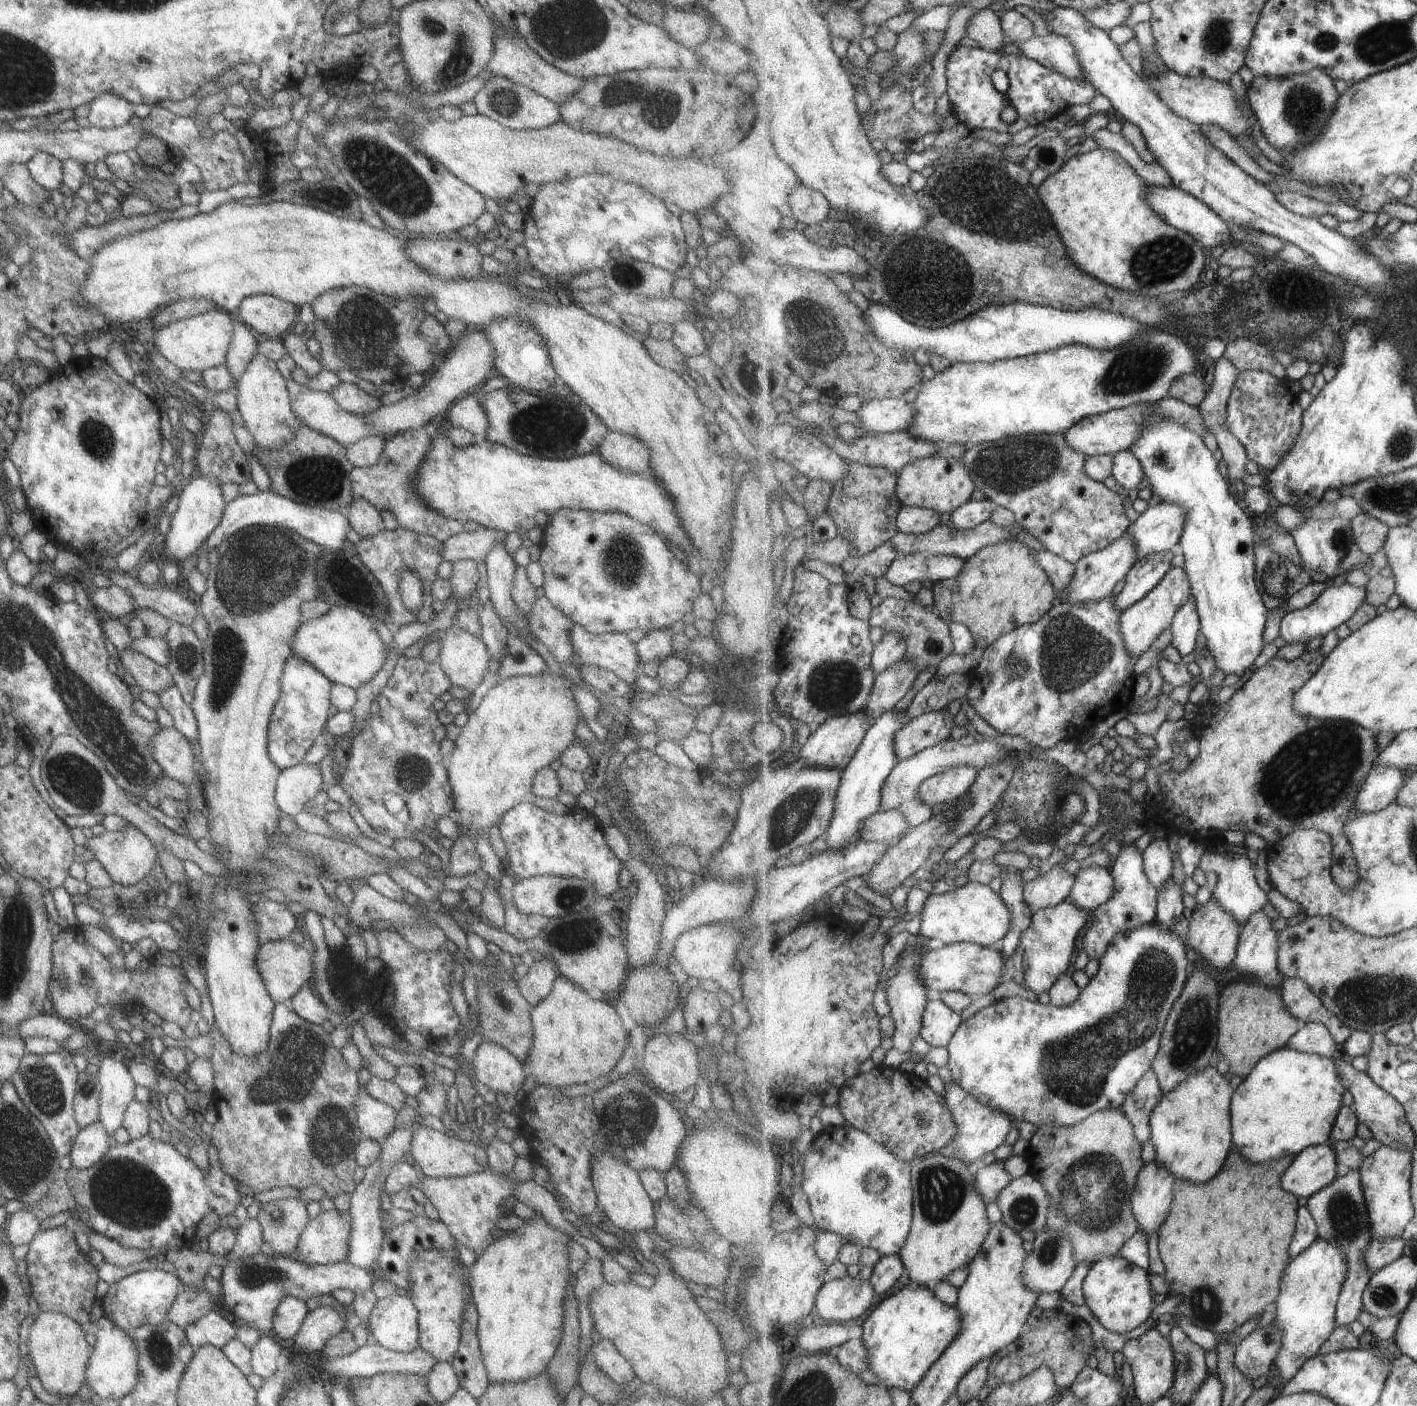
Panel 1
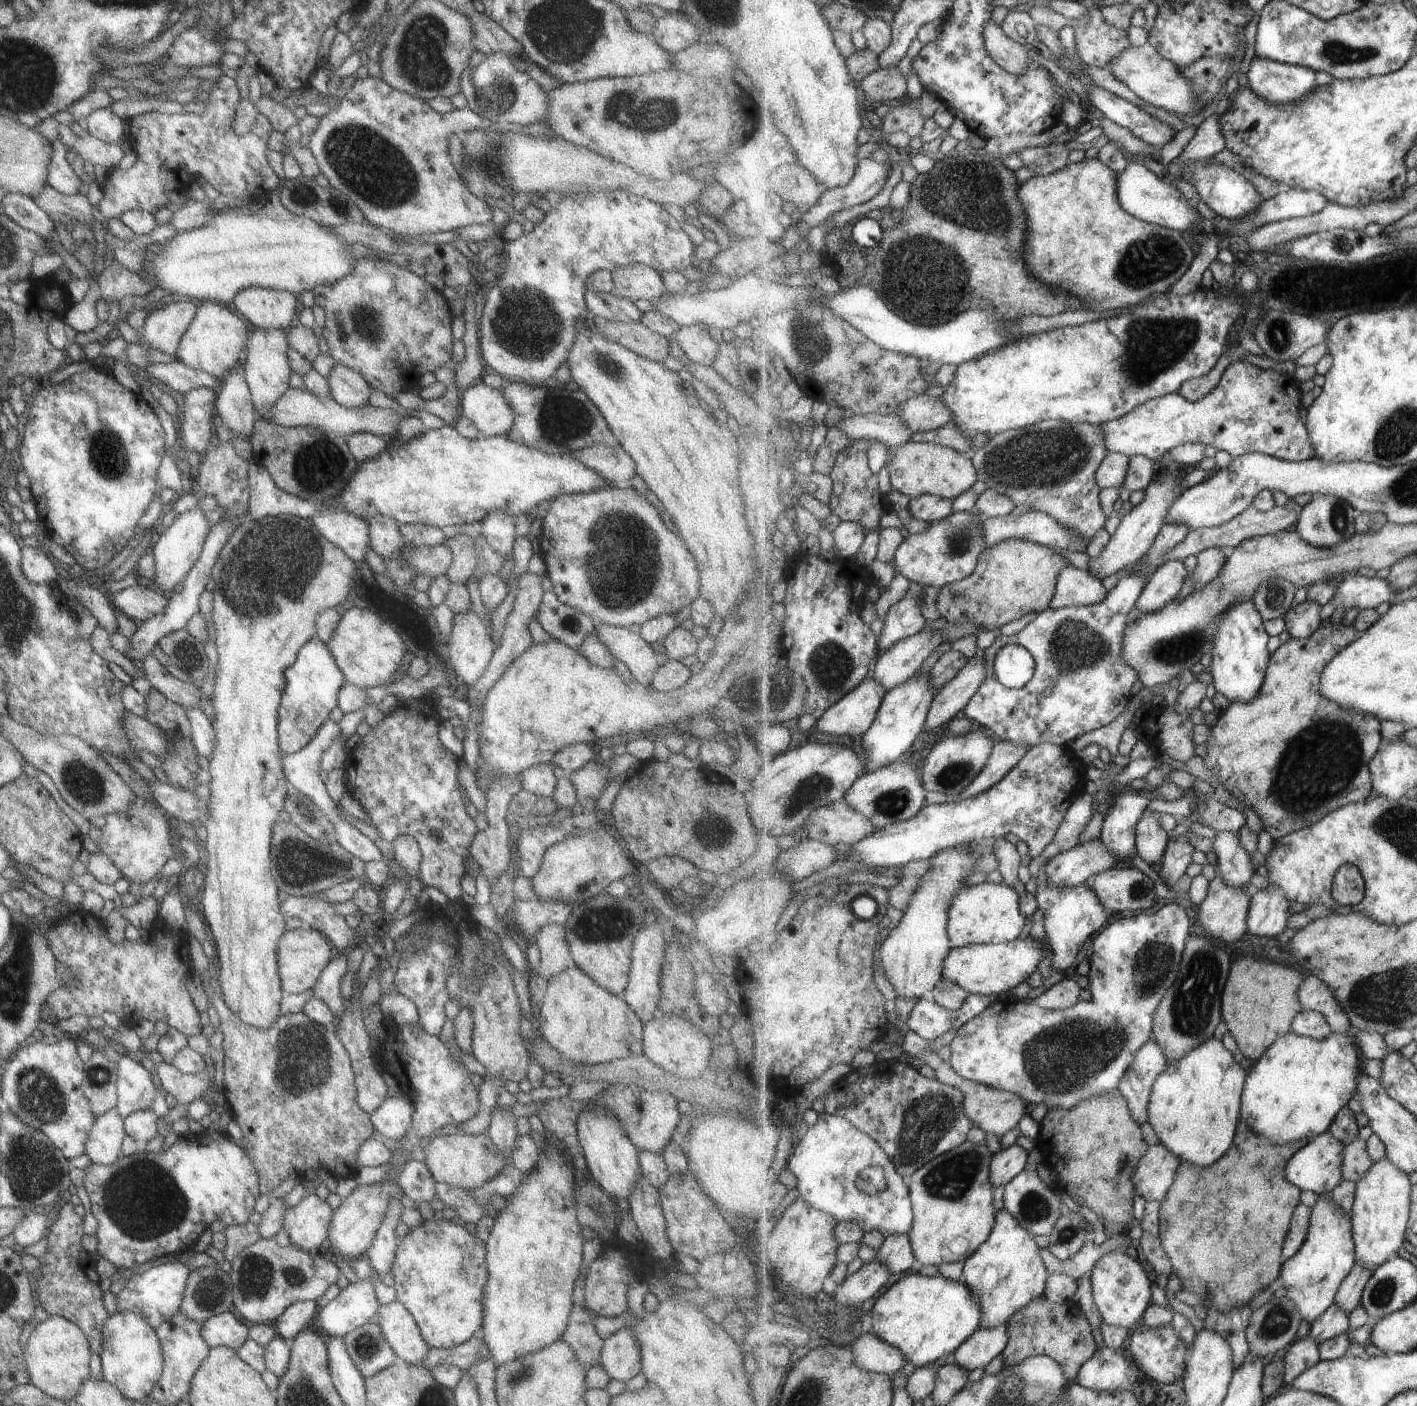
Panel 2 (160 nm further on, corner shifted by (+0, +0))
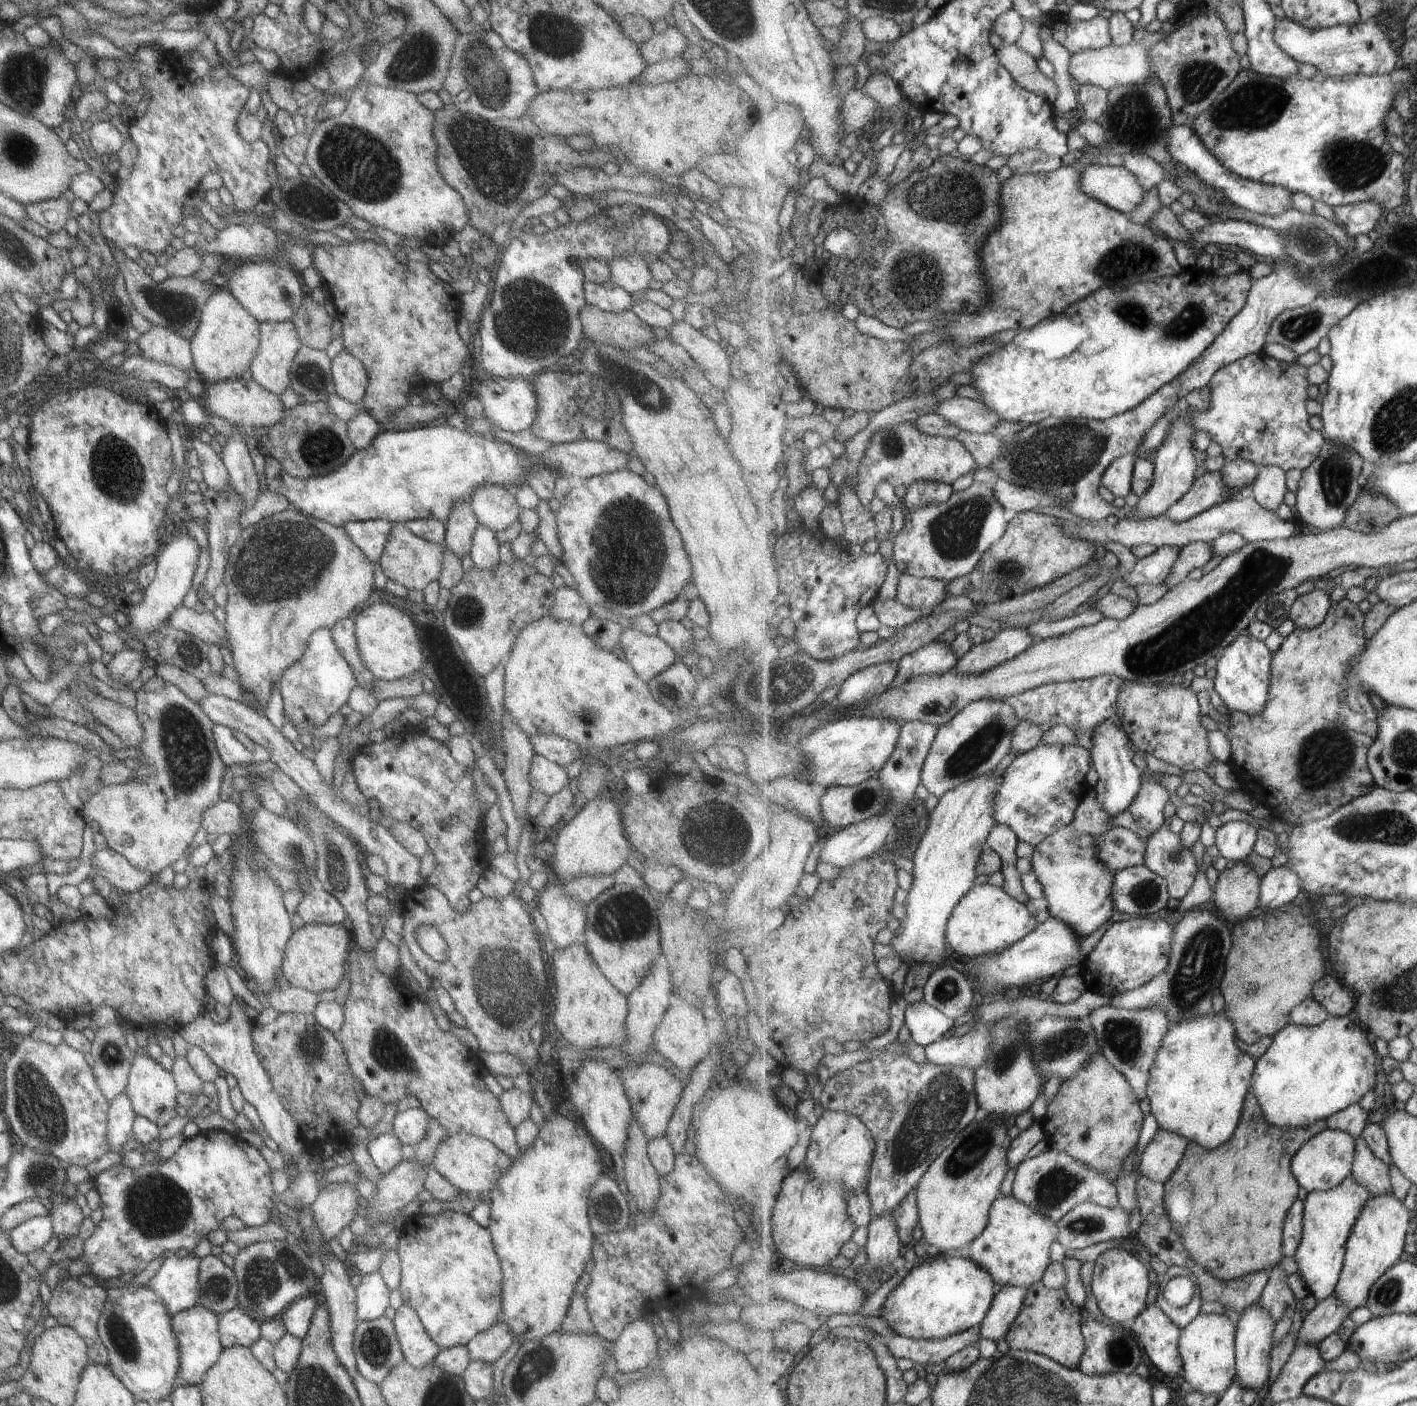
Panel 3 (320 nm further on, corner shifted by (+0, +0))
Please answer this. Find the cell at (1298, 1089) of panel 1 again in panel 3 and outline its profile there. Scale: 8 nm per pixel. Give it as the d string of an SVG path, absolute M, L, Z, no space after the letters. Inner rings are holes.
M1330 1016L1324 1023L1317 1026L1301 1026L1290 1022L1283 1030L1280 1030L1272 1040L1269 1048L1258 1058L1258 1063L1256 1064L1256 1070L1253 1075L1253 1084L1251 1091L1256 1094L1256 1099L1259 1101L1265 1116L1279 1128L1289 1128L1289 1127L1306 1127L1311 1123L1315 1123L1321 1119L1327 1119L1332 1114L1355 1104L1371 1090L1375 1088L1377 1084L1377 1076L1379 1076L1379 1066L1383 1062L1383 1057L1375 1051L1373 1045L1373 1039L1369 1036L1367 1030L1361 1025L1355 1018L1355 1016L1346 1017L1333 1017Z

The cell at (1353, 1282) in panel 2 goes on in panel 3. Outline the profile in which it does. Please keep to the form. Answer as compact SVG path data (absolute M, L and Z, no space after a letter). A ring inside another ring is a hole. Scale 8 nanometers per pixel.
M1335 1295L1318 1301L1312 1310L1302 1318L1303 1322L1298 1330L1298 1340L1304 1345L1317 1345L1328 1336L1337 1332L1343 1320L1349 1316L1350 1310L1337 1300Z

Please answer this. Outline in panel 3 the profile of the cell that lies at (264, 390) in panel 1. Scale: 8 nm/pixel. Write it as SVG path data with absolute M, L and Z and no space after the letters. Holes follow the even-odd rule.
M290 320L259 323L258 331L258 347L249 363L246 377L254 380L260 387L273 394L281 394L289 384L288 374L291 359L302 344L297 338L293 323Z

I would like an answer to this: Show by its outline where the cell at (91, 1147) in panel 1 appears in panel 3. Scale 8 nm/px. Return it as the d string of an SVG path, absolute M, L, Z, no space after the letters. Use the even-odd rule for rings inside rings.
M124 1092L114 1096L108 1102L105 1136L109 1152L119 1154L121 1146L125 1144L131 1134L135 1117L136 1114Z

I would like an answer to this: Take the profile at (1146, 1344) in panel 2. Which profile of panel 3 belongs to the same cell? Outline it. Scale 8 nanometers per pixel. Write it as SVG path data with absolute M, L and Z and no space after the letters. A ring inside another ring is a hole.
M1157 1302L1150 1304L1129 1326L1142 1342L1146 1355L1159 1372L1172 1377L1182 1374L1182 1330Z

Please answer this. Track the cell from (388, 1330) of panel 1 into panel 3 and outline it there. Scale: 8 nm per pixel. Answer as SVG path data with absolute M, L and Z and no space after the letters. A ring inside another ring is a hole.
M400 1305L391 1322L405 1362L415 1368L431 1363L440 1348L426 1335L413 1309Z

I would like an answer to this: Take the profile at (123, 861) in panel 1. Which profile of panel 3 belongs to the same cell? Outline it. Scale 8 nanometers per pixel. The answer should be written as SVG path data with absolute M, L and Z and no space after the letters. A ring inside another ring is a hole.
M154 676L141 683L135 696L133 710L142 730L136 744L141 752L137 759L141 764L133 770L133 778L127 782L98 788L97 793L83 803L83 812L87 819L97 822L98 832L105 838L107 848L123 855L131 866L156 876L160 870L187 853L187 846L202 822L202 812L219 800L219 784L226 765L219 758L212 741L214 724L198 704L176 686Z

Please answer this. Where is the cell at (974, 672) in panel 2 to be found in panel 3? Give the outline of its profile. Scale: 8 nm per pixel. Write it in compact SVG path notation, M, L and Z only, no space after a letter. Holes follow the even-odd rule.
M1009 627L997 633L991 640L973 645L955 667L961 676L981 674L1015 658L1039 640L1027 628Z

